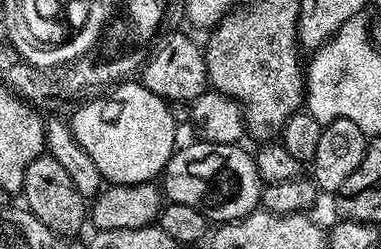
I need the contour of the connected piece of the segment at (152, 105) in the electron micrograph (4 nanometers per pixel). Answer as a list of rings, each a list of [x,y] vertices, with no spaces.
[[[118,83],[106,104],[89,100],[71,116],[75,142],[91,154],[91,162],[99,166],[99,174],[110,185],[144,184],[160,177],[179,144],[173,112],[169,109],[172,107],[161,96],[151,94],[144,84],[129,83]]]

